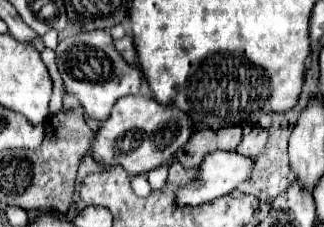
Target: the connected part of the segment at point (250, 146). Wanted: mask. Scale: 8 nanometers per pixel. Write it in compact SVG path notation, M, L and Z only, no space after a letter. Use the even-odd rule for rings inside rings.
M252 129L248 135L242 137L242 141L236 147L236 153L244 155L244 157L256 159L262 153L262 149L264 149L266 139L268 139L268 131L264 131L264 129Z

